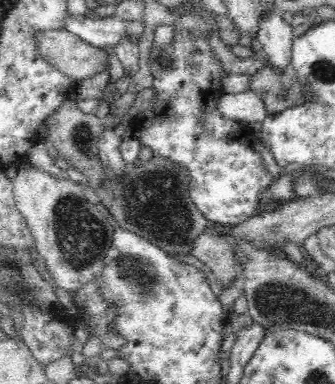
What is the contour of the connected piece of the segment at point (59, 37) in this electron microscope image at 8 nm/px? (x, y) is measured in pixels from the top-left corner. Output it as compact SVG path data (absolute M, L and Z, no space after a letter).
M65 30L48 31L40 36L41 55L73 83L99 77L109 72L111 54L92 46L79 36Z

